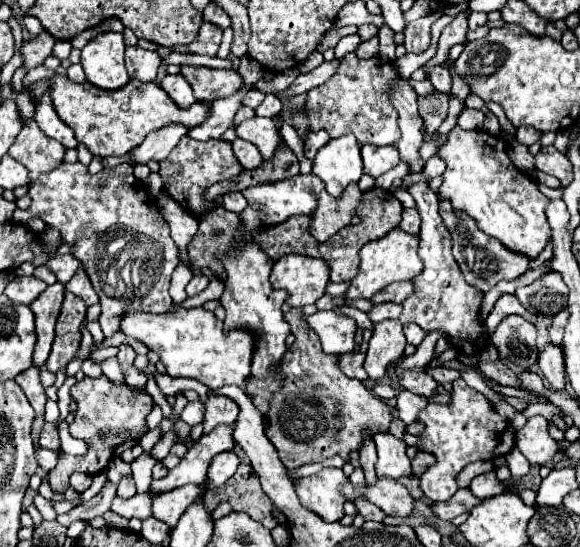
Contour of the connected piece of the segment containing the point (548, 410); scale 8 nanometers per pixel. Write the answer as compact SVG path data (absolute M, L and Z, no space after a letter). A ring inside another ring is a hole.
M550 402L542 404L529 404L529 406L527 406L527 408L522 411L522 414L524 414L526 418L530 418L535 415L542 415L546 418L548 422L551 421L551 419L555 415L563 415L560 408Z

